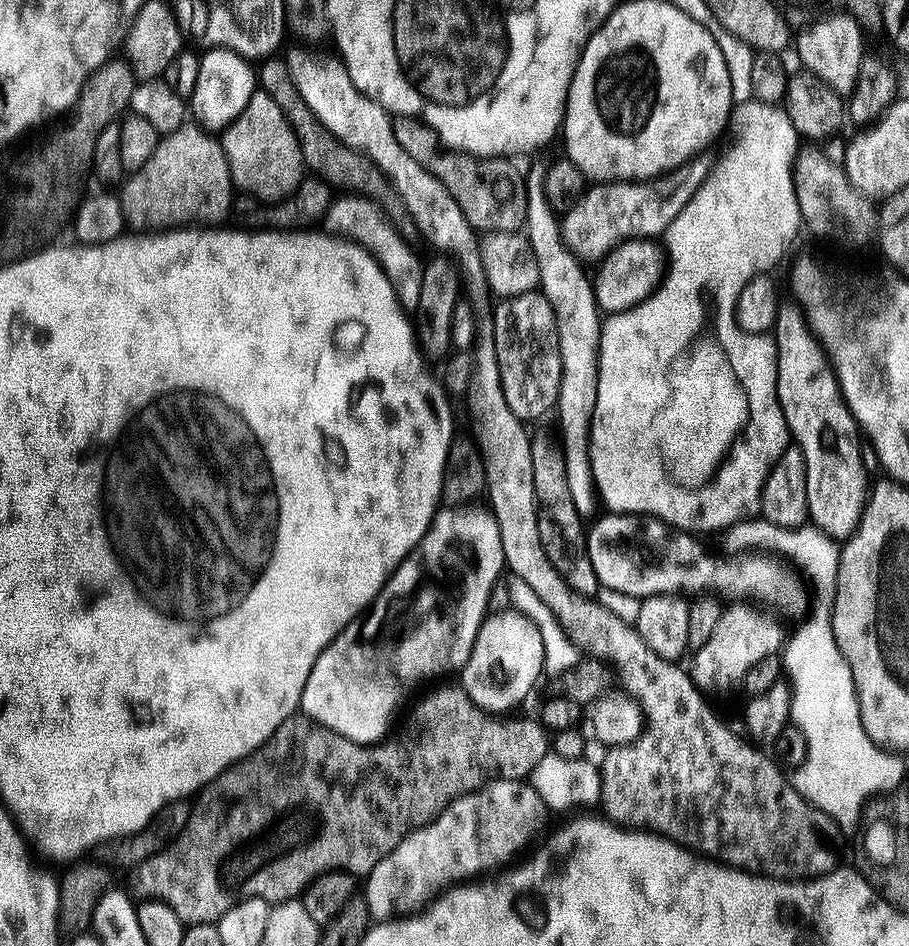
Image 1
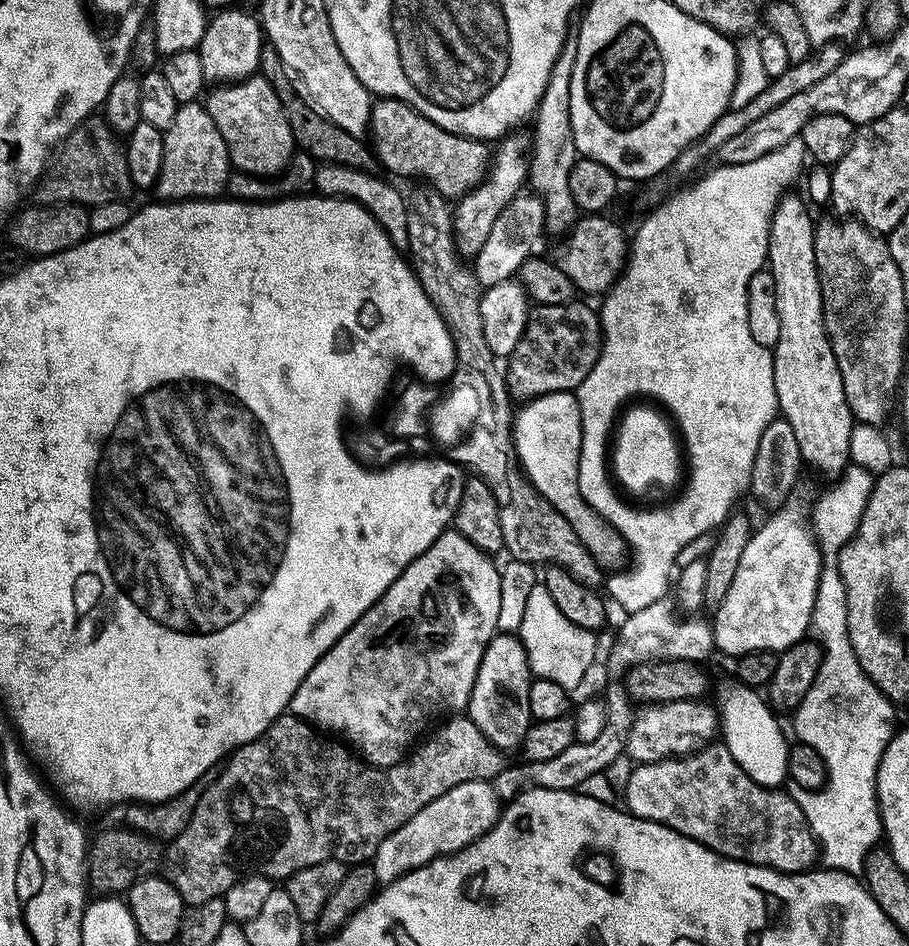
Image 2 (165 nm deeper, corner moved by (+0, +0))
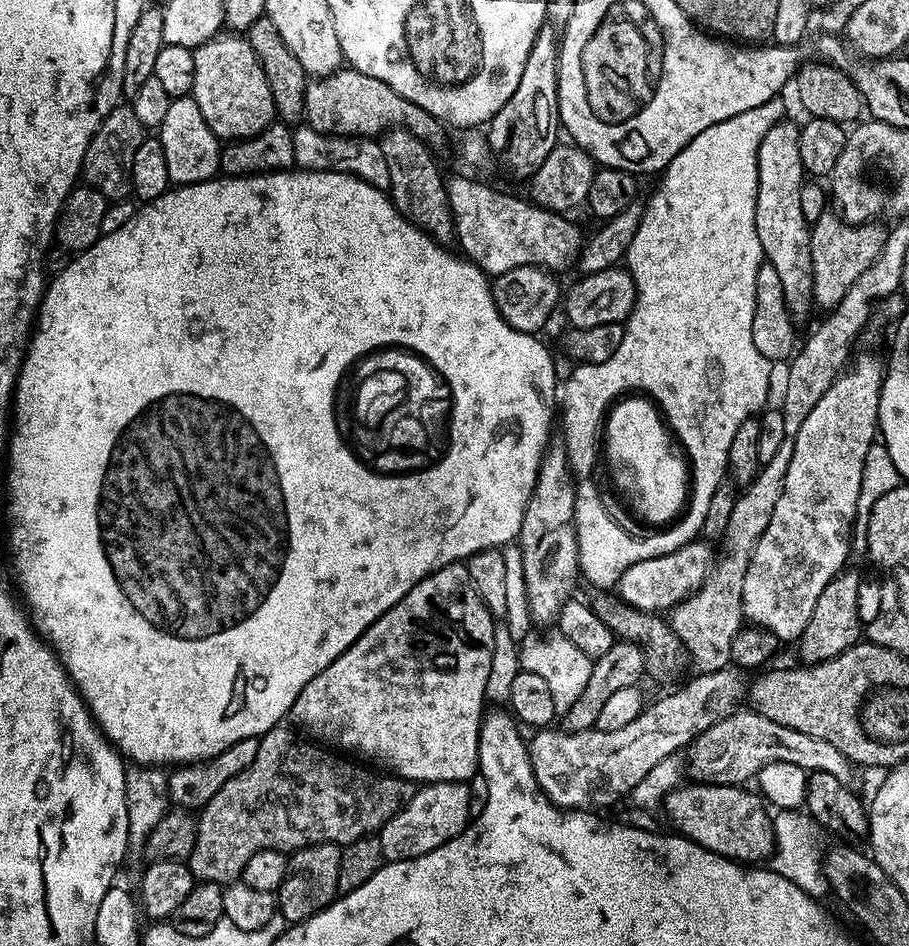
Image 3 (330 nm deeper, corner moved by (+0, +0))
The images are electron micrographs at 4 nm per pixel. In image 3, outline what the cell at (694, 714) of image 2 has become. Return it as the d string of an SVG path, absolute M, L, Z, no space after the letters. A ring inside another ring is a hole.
M737 710L721 720L715 720L703 734L696 737L687 749L686 764L692 767L697 781L714 784L745 783L747 776L759 777L760 771L774 762L790 762L805 772L825 772L834 774L843 784L851 785L854 764L830 742L822 742L822 738L810 738L810 734L802 734L802 730L790 730L790 726L778 726L778 722L770 722L755 710Z

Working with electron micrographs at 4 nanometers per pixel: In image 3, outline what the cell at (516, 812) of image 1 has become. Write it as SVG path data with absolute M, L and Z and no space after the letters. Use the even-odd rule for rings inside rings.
M428 782L417 787L410 802L380 827L378 839L385 861L418 858L450 842L470 823L471 798L469 785L464 782Z

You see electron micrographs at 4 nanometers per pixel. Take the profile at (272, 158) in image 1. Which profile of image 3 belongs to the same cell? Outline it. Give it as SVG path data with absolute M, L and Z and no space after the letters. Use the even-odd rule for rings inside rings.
M217 34L194 49L194 86L190 95L194 102L198 102L198 110L202 110L206 126L210 126L210 130L221 141L249 140L277 119L274 94L270 94L270 82L266 82L266 74L254 50L250 50L248 39L240 34L224 35Z

